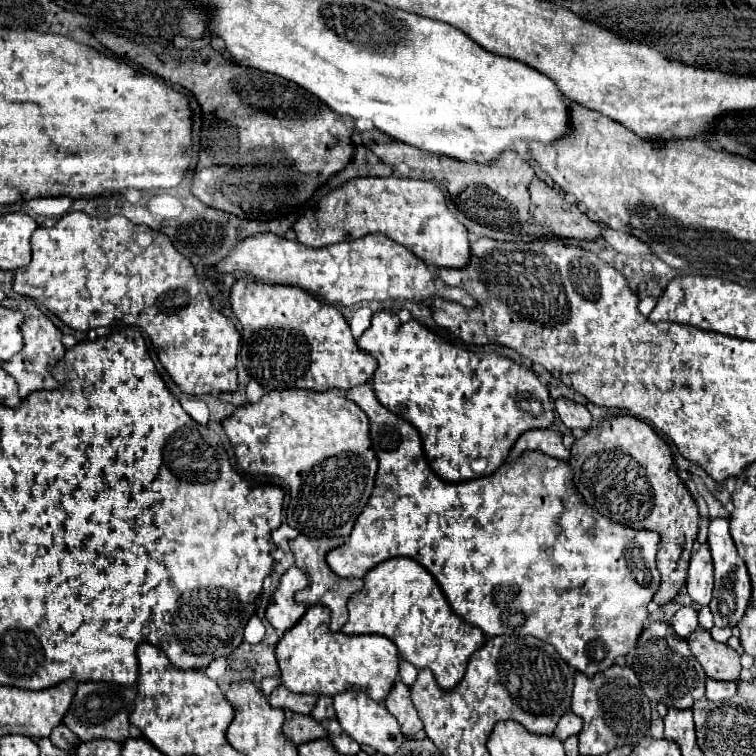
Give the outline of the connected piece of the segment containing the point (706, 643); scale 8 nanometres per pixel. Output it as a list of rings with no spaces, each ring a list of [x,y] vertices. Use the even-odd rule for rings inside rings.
[[[697,628],[689,638],[687,644],[695,658],[703,664],[703,670],[713,680],[737,680],[741,672],[739,654],[729,648],[727,644],[715,642],[711,634],[703,628]]]

